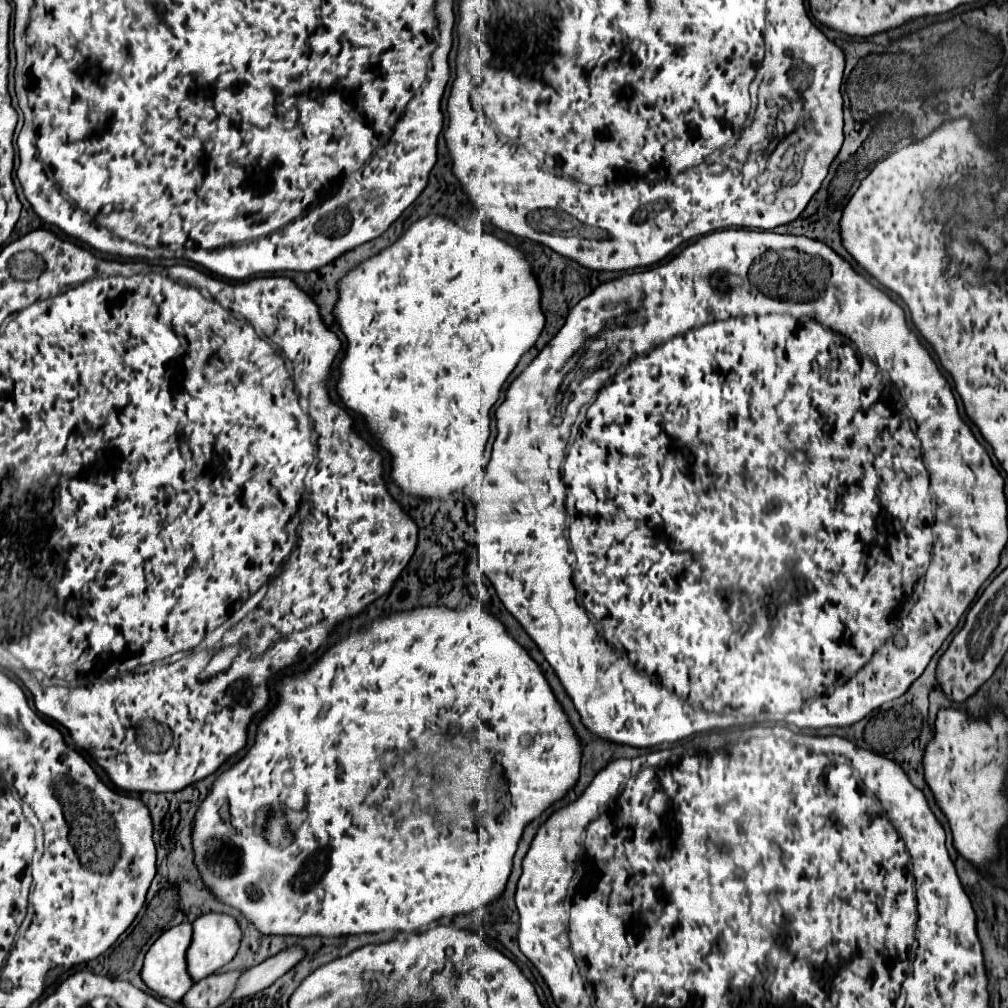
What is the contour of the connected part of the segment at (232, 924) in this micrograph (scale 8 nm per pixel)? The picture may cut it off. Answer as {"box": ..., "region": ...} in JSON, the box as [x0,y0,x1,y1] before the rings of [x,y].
{"box":[186,912,242,982],"region":[[[218,912],[202,914],[200,918],[194,920],[192,928],[194,928],[192,944],[188,948],[186,958],[188,958],[188,974],[192,976],[194,982],[198,982],[204,976],[210,976],[216,970],[220,970],[224,964],[228,964],[236,956],[240,942],[242,942],[242,930],[240,930],[240,924],[234,916],[218,914]]]}

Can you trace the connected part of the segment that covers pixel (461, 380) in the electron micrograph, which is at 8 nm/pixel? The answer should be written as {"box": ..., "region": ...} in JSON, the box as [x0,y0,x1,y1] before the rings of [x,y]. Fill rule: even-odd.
{"box":[334,214,544,498],"region":[[[428,214],[420,220],[416,220],[406,234],[400,236],[390,248],[382,250],[380,254],[364,260],[360,266],[350,270],[342,280],[340,280],[340,294],[338,302],[334,306],[334,316],[336,322],[340,324],[342,332],[348,338],[346,352],[342,358],[342,376],[338,382],[338,394],[346,408],[362,414],[368,422],[368,428],[374,432],[376,440],[392,454],[392,478],[394,482],[408,494],[416,494],[422,498],[448,498],[452,492],[464,488],[468,482],[474,480],[478,472],[486,468],[486,458],[484,450],[490,438],[490,410],[498,402],[500,392],[512,370],[516,368],[520,356],[528,352],[538,334],[544,328],[544,314],[540,310],[540,290],[538,284],[532,276],[530,264],[524,260],[522,252],[508,246],[506,242],[498,240],[495,234],[485,230],[474,230],[468,232],[466,228],[456,226],[454,220],[438,216],[438,214]]]}

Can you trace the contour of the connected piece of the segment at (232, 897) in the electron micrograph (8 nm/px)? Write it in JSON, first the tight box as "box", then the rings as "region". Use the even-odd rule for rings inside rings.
{"box":[192,604,582,938],"region":[[[470,604],[464,610],[450,610],[440,606],[414,608],[408,612],[396,612],[388,618],[378,618],[366,630],[332,646],[308,672],[284,678],[278,684],[278,692],[280,704],[260,722],[256,742],[248,750],[248,754],[216,778],[212,790],[208,792],[208,796],[200,804],[198,814],[194,816],[192,832],[196,852],[194,862],[202,874],[204,884],[224,904],[240,910],[242,916],[248,918],[262,934],[342,936],[388,931],[398,932],[394,938],[408,938],[412,934],[419,934],[442,924],[443,918],[453,918],[456,914],[468,914],[472,910],[478,910],[502,894],[512,870],[512,856],[516,852],[516,844],[522,836],[524,826],[530,820],[538,818],[552,802],[560,800],[578,780],[582,750],[580,740],[568,722],[568,716],[554,698],[538,664],[526,654],[526,650],[516,640],[508,636],[504,626],[496,618],[492,618],[480,604]],[[436,726],[442,734],[452,732],[450,742],[454,746],[448,740],[436,740],[436,734],[432,732]],[[490,747],[496,750],[496,759],[500,762],[501,772],[504,773],[506,800],[496,802],[500,818],[492,824],[486,824],[486,800],[476,796],[476,792],[472,792],[470,788],[470,782],[465,782],[465,779],[472,778],[470,772],[477,771],[477,764],[481,765],[481,757],[485,757],[484,752]]]}

